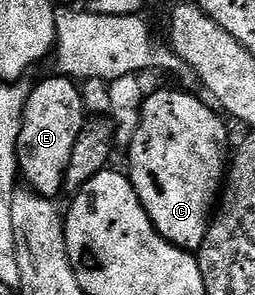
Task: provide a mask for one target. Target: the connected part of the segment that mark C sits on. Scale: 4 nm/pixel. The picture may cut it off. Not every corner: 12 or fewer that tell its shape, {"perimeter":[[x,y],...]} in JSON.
{"perimeter":[[201,95],[145,97],[128,175],[159,234],[197,253],[227,121]]}

